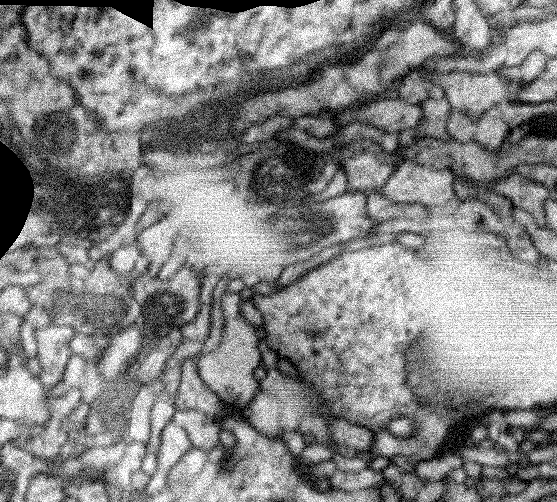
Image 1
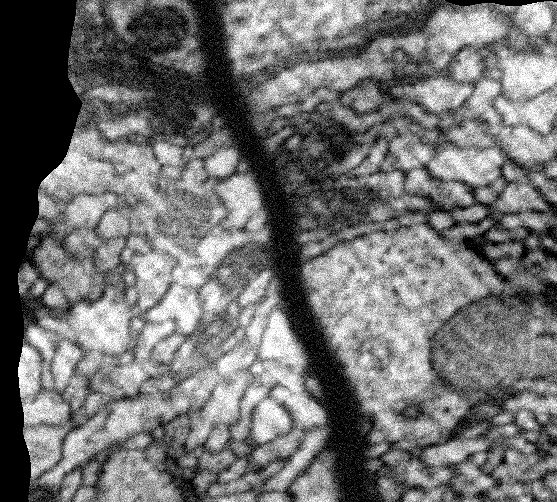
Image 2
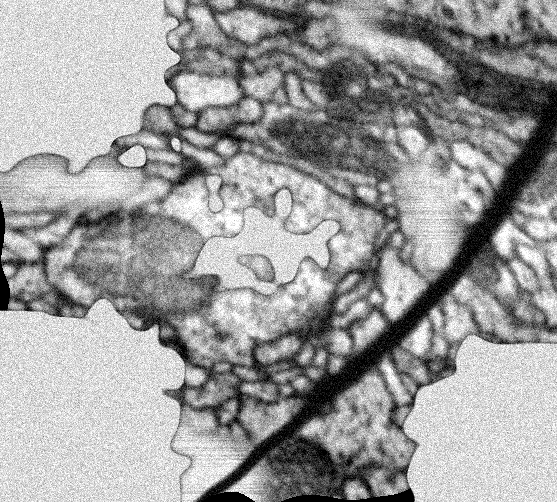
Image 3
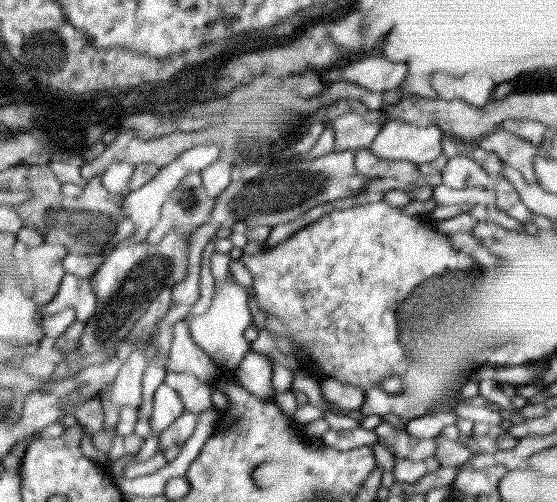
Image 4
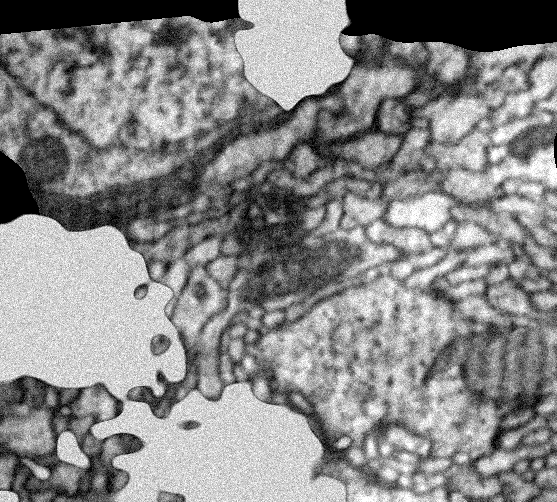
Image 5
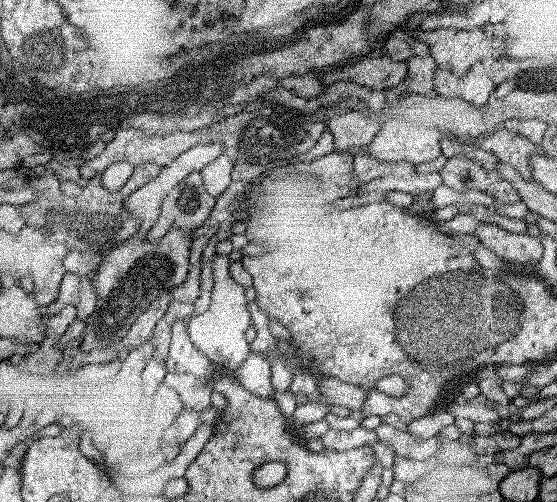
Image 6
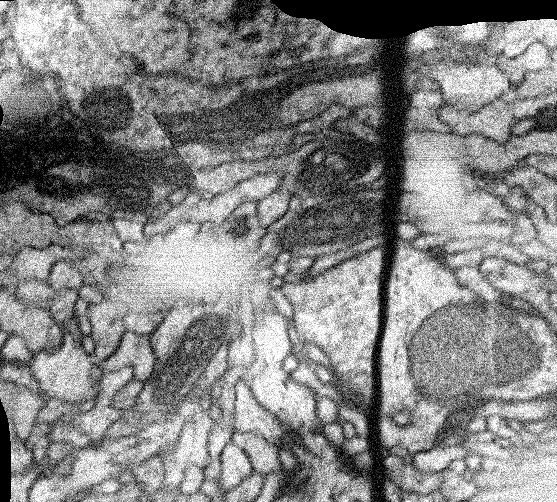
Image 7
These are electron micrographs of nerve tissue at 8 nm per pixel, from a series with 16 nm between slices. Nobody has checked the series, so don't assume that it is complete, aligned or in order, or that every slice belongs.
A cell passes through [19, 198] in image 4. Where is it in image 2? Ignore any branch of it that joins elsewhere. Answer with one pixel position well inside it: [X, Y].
[85, 212]

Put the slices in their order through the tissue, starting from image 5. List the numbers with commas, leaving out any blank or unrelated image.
5, 3, 2, 7, 4, 1, 6

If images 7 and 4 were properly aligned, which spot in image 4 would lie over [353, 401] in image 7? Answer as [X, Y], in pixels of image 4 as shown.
[309, 370]

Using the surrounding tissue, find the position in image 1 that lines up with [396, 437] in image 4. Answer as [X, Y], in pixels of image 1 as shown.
[403, 479]

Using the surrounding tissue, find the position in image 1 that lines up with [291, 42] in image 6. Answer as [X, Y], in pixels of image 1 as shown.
[306, 82]

